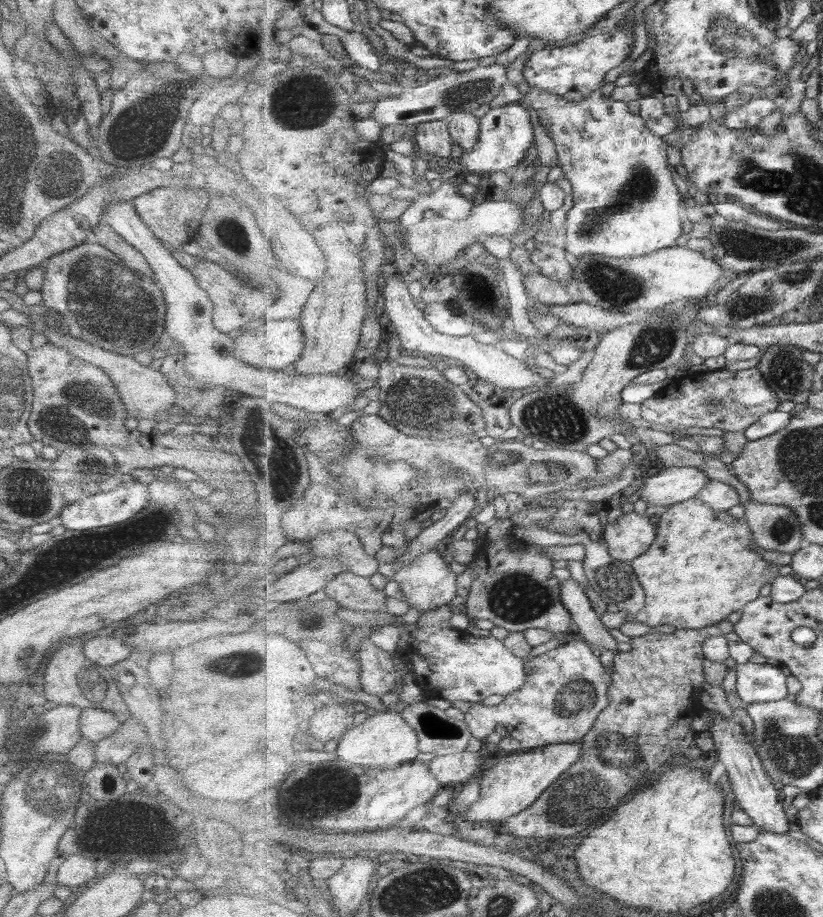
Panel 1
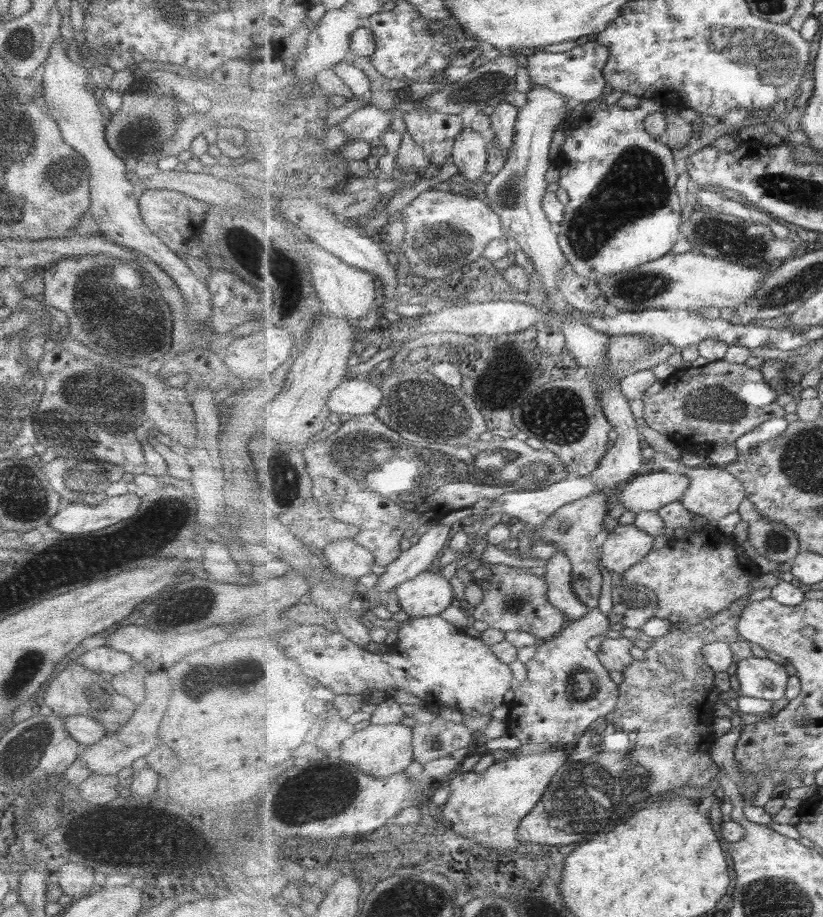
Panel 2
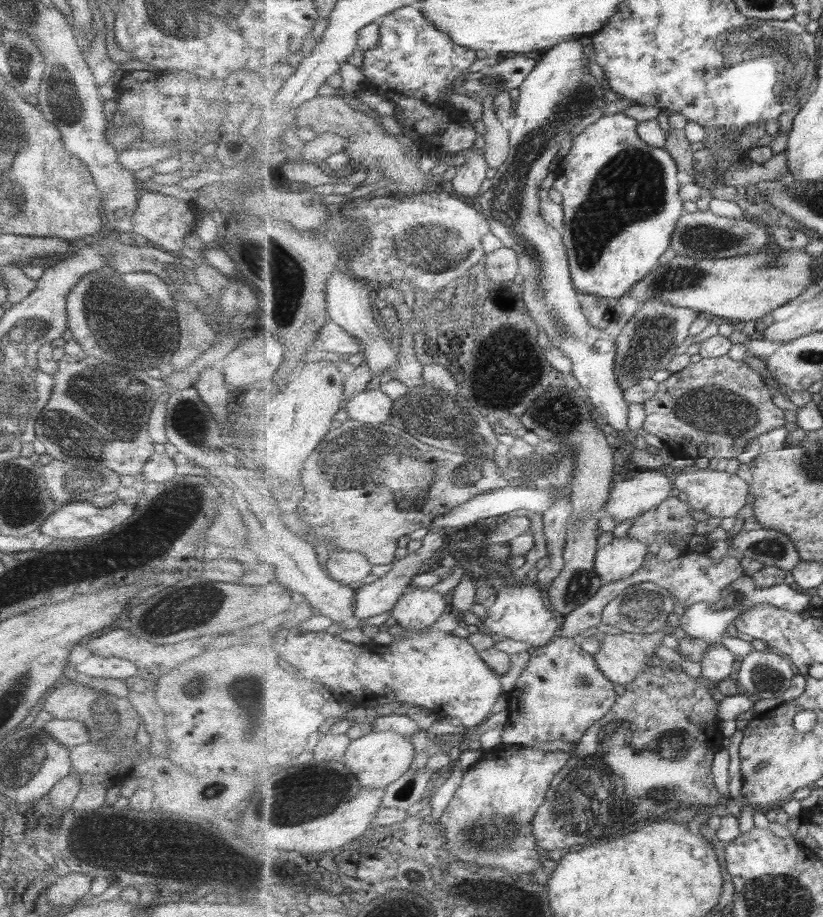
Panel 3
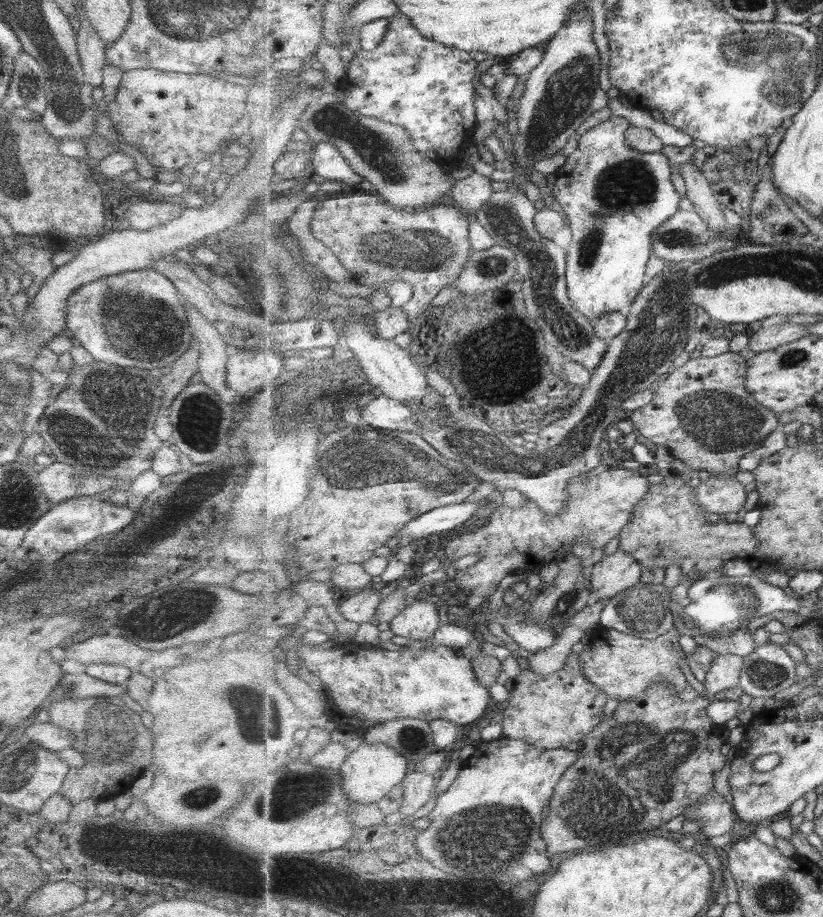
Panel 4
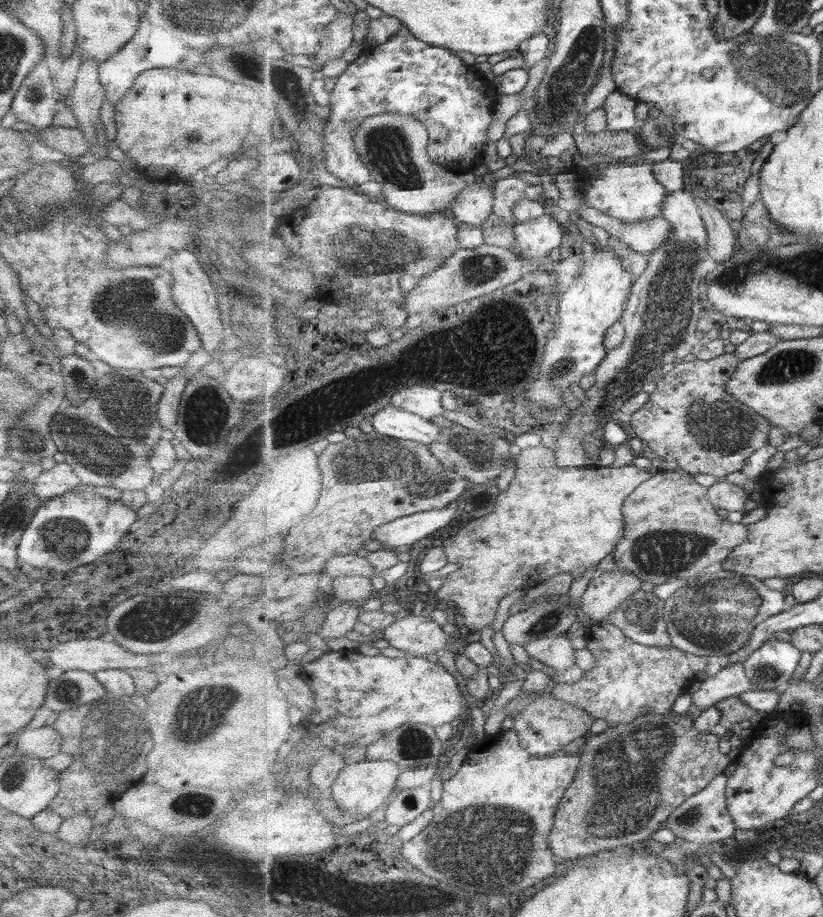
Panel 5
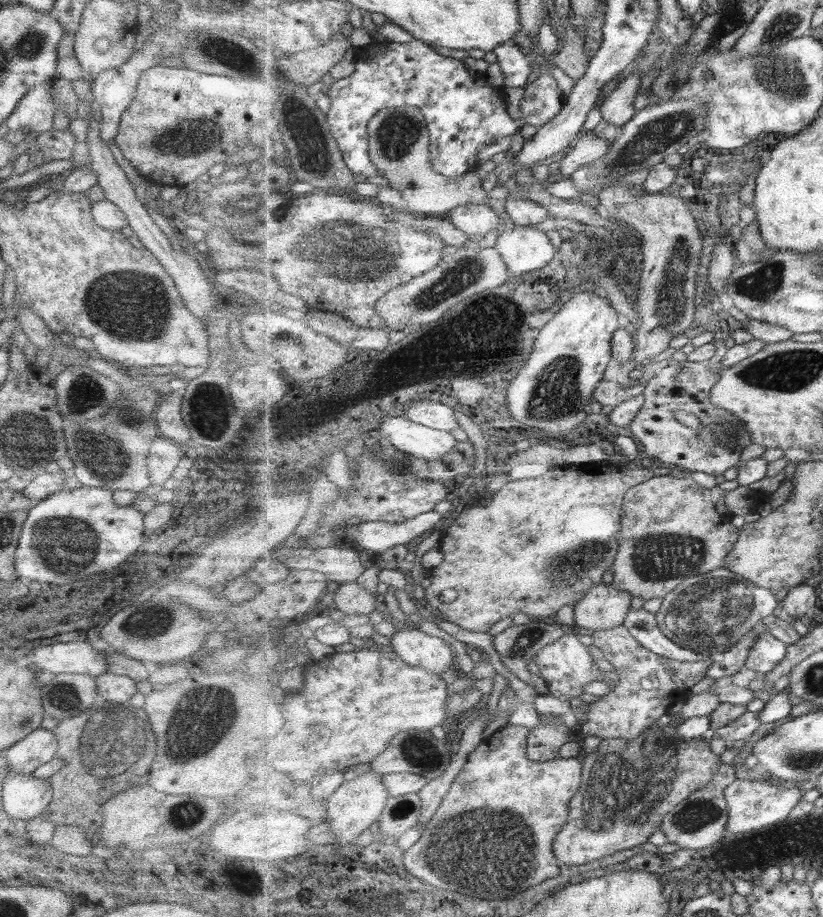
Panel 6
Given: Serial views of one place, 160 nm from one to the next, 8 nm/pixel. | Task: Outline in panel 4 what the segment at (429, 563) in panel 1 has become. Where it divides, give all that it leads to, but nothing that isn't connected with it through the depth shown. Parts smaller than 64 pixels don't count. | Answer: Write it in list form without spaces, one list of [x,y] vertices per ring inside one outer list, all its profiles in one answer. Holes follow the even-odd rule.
[[[428,594],[413,602],[390,623],[390,631],[394,636],[405,637],[411,641],[431,643],[433,636],[441,627],[441,618],[437,610],[439,603],[439,600]]]

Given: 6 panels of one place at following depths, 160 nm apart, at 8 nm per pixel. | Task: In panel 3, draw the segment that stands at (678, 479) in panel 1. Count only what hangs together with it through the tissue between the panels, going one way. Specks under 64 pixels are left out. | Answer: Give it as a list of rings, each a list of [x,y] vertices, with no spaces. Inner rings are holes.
[[[642,471],[637,472],[631,479],[624,479],[612,484],[608,503],[604,504],[604,514],[614,519],[616,523],[625,520],[634,521],[639,515],[649,512],[658,507],[665,499],[671,496],[671,484],[675,485],[675,480],[671,480],[664,472]]]

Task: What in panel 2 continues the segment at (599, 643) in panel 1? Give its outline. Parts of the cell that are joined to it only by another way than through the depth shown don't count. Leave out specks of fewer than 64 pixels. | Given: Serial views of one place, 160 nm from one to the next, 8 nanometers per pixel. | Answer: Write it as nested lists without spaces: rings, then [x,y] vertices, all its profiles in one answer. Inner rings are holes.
[[[555,547],[556,553],[547,560],[546,573],[543,576],[549,586],[548,597],[570,621],[581,620],[591,612],[591,609],[583,605],[577,594],[573,593],[572,562],[564,550]],[[610,633],[601,641],[597,656],[607,670],[623,674],[625,669],[634,664],[631,656],[631,648],[634,646],[634,639],[619,638]]]

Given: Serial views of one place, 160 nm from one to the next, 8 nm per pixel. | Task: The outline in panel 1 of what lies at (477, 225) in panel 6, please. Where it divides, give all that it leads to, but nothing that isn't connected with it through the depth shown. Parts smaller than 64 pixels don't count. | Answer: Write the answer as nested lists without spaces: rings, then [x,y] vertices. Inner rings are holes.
[[[463,108],[445,118],[454,144],[461,147],[464,153],[473,151],[473,147],[479,144],[480,119],[473,116],[470,110],[471,108]]]

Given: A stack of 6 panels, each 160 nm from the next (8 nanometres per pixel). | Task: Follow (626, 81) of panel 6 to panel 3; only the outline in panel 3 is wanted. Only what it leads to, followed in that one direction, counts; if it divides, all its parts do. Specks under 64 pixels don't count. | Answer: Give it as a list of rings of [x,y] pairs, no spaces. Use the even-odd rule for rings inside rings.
[[[616,113],[611,116],[602,116],[593,124],[587,126],[583,132],[572,140],[572,147],[568,154],[559,162],[555,170],[554,185],[552,186],[562,195],[562,202],[565,215],[564,224],[564,243],[567,245],[568,257],[570,258],[570,270],[572,279],[574,280],[577,292],[588,292],[601,298],[623,298],[625,294],[630,294],[631,289],[641,282],[649,273],[659,265],[659,258],[671,250],[670,244],[673,239],[674,232],[682,218],[684,201],[679,196],[679,188],[684,176],[679,170],[677,162],[666,149],[653,147],[639,135],[639,121],[625,115],[624,113]]]

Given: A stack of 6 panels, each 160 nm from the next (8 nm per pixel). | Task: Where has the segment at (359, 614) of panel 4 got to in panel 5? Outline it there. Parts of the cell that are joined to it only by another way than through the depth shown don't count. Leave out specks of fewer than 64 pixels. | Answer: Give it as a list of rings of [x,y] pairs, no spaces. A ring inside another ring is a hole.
[[[341,603],[328,612],[327,622],[317,635],[331,640],[345,637],[346,632],[353,631],[353,626],[358,623],[358,614],[361,614],[361,612],[359,604]]]

